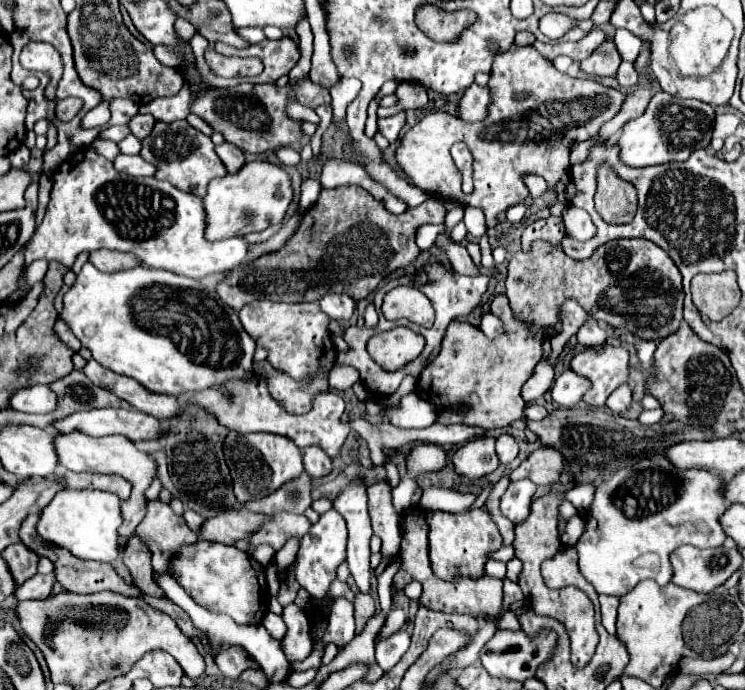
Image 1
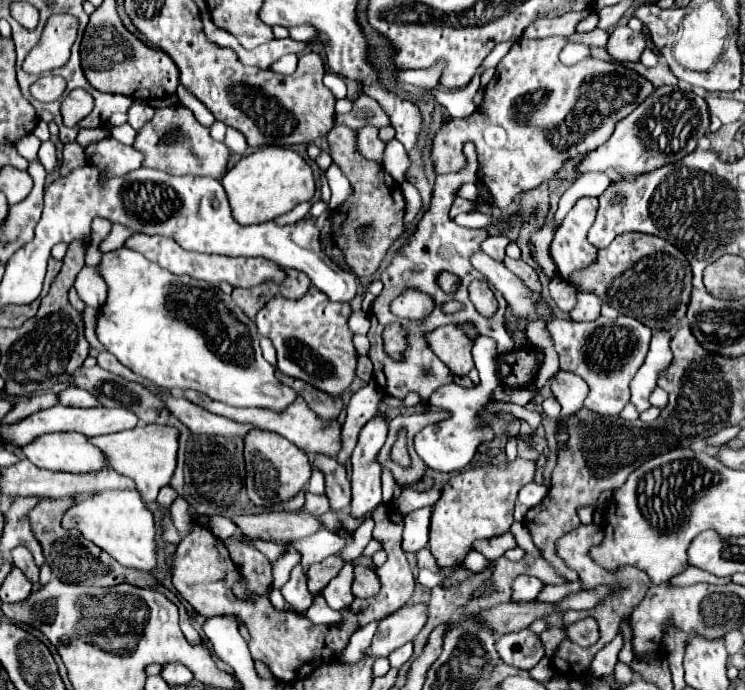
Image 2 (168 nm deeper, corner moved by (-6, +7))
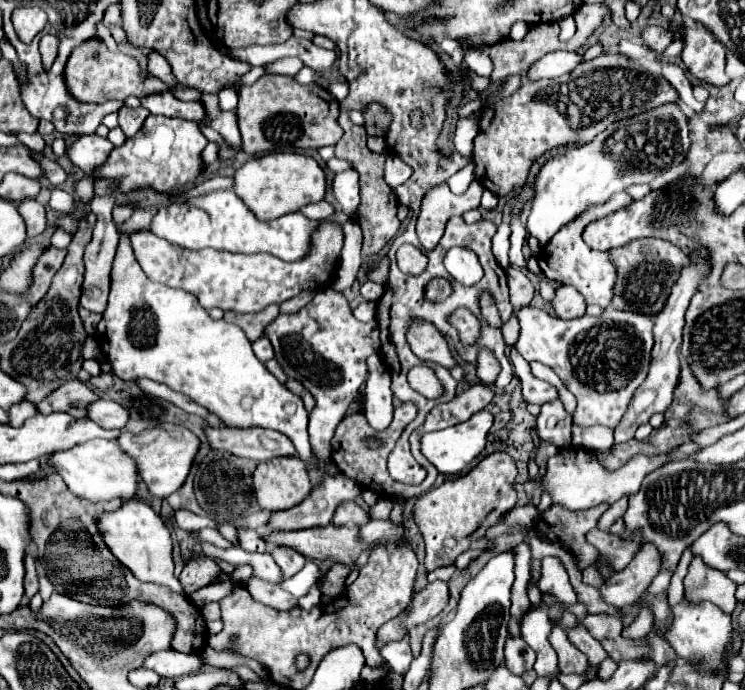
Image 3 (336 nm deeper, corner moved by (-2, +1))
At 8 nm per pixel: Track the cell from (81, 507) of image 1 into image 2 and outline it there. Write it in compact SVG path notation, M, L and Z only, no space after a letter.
M107 490L75 502L61 520L65 530L79 530L81 536L97 544L103 552L123 566L137 570L151 570L155 566L155 524L153 514L141 502L137 490Z

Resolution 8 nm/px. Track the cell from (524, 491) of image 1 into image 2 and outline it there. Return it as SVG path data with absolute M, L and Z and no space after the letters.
M529 482L529 484L525 484L521 490L519 490L519 496L517 496L517 500L521 502L521 504L525 504L527 508L533 508L535 504L539 504L545 496L547 496L547 486L545 484L535 484L535 482Z

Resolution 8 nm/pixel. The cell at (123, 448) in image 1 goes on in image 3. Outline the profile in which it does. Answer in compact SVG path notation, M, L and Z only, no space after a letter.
M165 424L165 426L147 428L139 434L123 432L119 436L119 446L125 452L129 452L129 456L135 458L135 462L141 470L141 480L149 486L149 492L157 498L167 498L183 486L183 482L193 466L193 460L201 448L201 440L185 426Z

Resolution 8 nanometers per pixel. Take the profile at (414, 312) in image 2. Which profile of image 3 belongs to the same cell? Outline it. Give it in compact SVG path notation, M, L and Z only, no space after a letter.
M415 322L407 332L407 340L409 340L413 354L419 356L421 360L429 360L429 362L435 362L445 368L455 366L455 358L451 356L451 350L449 350L443 334L433 324Z

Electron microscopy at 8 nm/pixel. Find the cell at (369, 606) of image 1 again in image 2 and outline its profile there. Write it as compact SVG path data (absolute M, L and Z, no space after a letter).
M357 564L355 566L355 580L353 580L353 594L355 598L367 598L377 594L379 590L379 578L375 576L375 572L367 566Z

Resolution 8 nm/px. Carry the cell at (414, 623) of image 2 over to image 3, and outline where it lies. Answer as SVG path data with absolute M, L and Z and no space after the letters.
M435 580L427 584L421 592L413 596L413 604L409 606L409 614L405 618L405 628L411 630L413 626L419 626L427 622L429 618L435 618L449 602L449 582Z

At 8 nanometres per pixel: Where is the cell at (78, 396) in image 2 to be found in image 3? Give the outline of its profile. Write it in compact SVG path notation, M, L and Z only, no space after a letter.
M101 398L95 404L91 404L87 410L89 410L89 418L93 422L97 422L99 426L109 428L109 430L113 430L113 428L123 430L129 422L129 412L125 412L125 408L113 400Z

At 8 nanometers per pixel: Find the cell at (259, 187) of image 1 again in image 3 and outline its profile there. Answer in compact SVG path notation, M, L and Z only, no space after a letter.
M269 152L253 158L235 170L235 192L259 220L273 220L295 212L311 202L321 202L327 190L325 170L317 160L295 152Z

